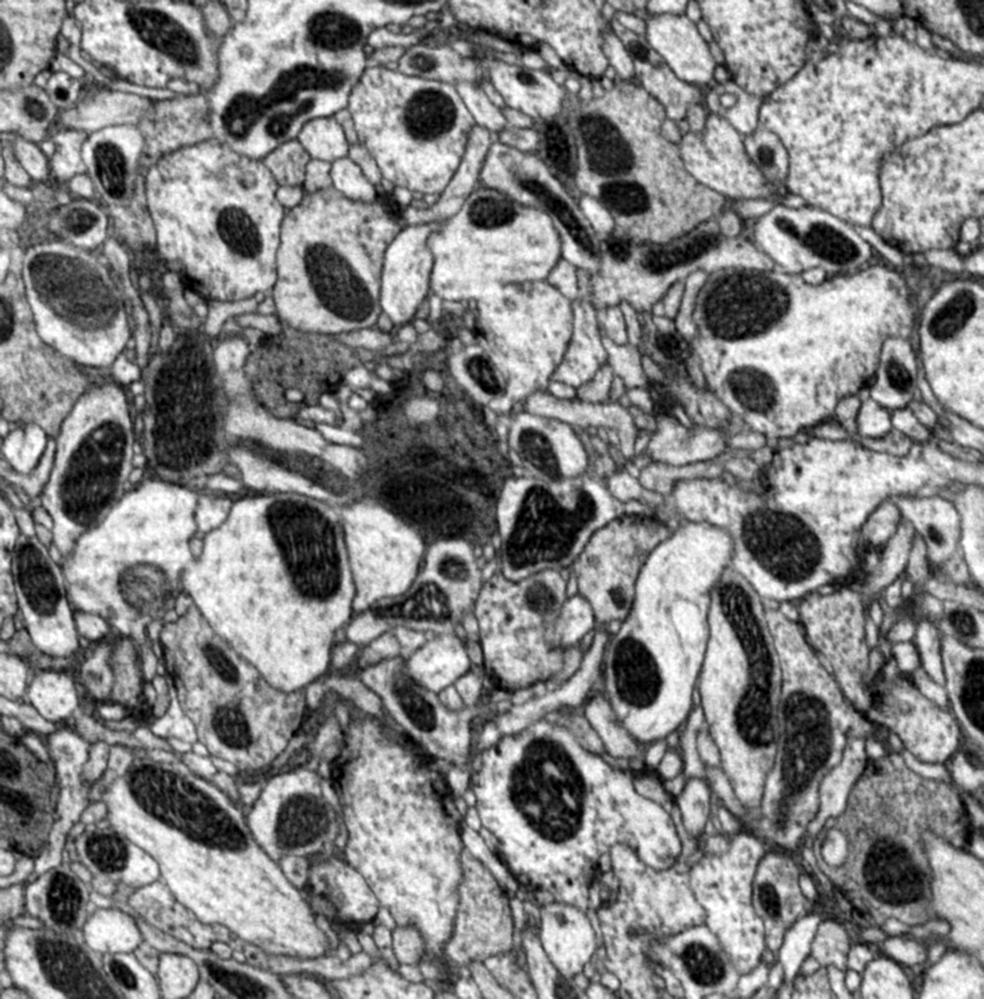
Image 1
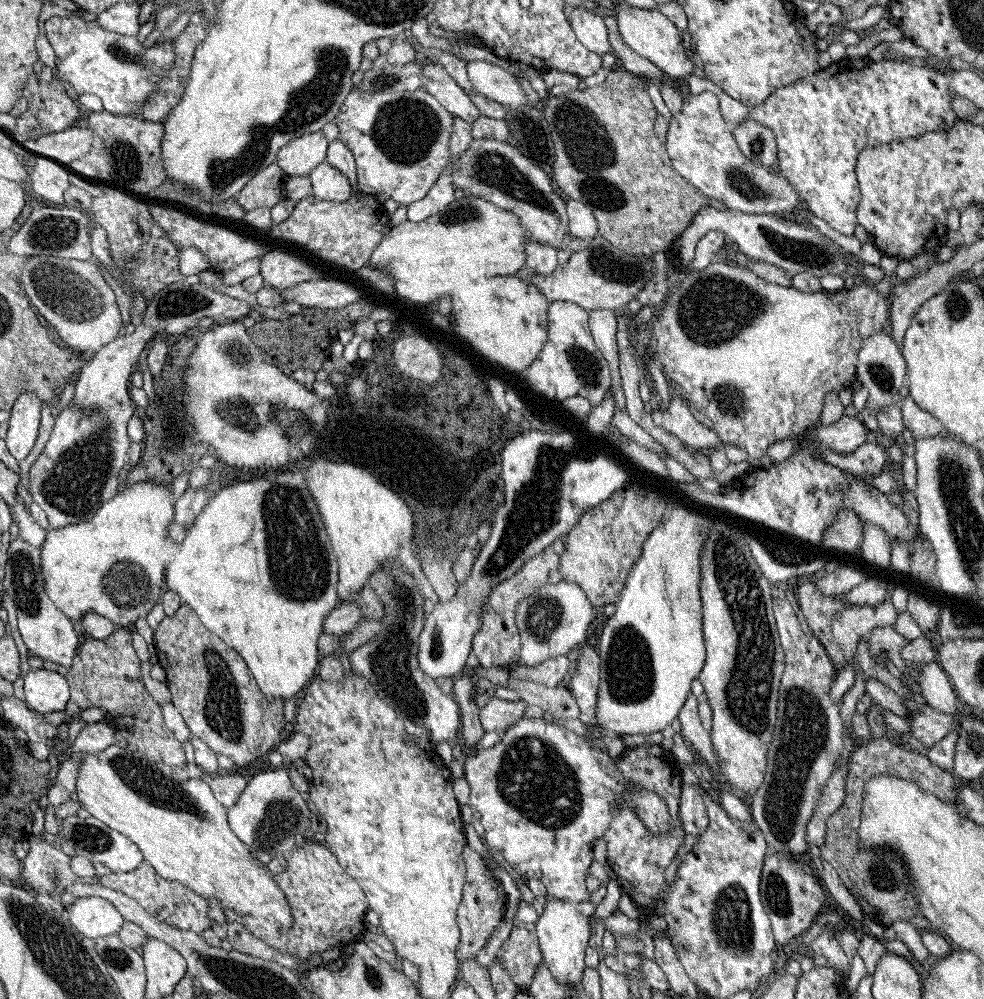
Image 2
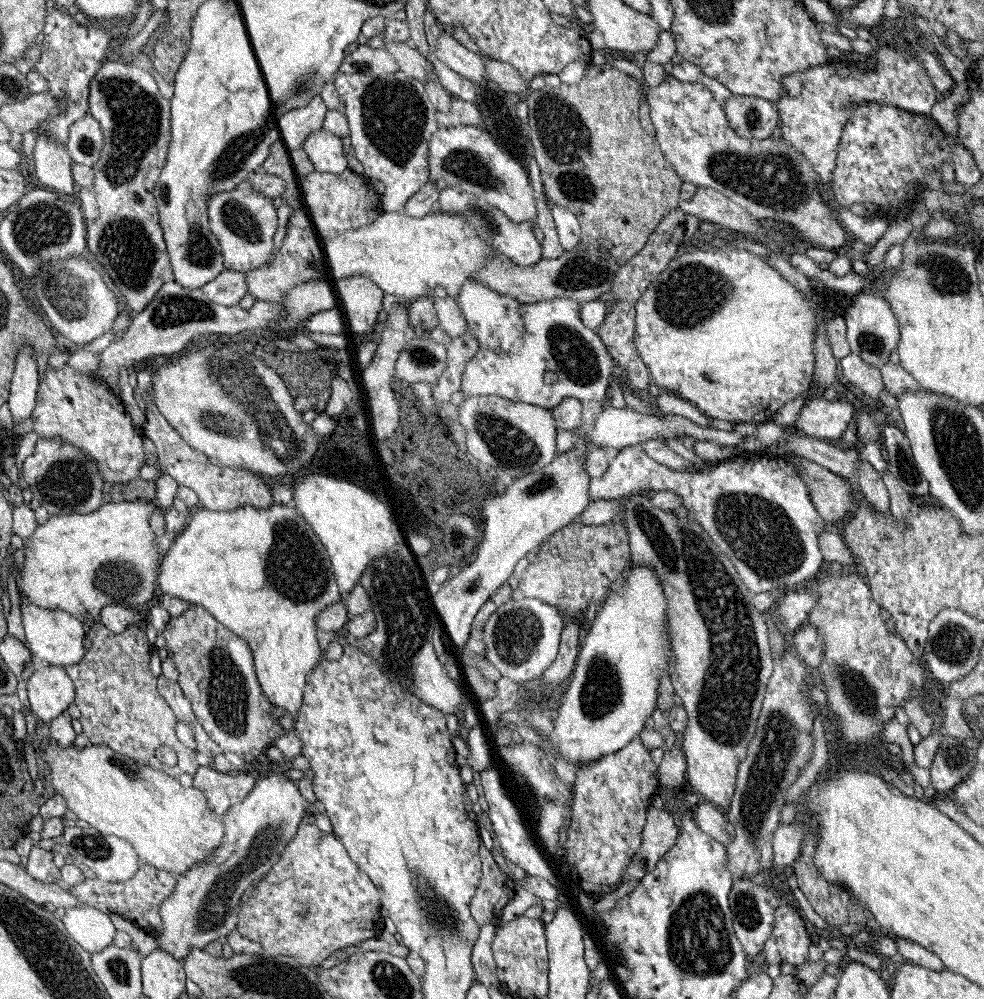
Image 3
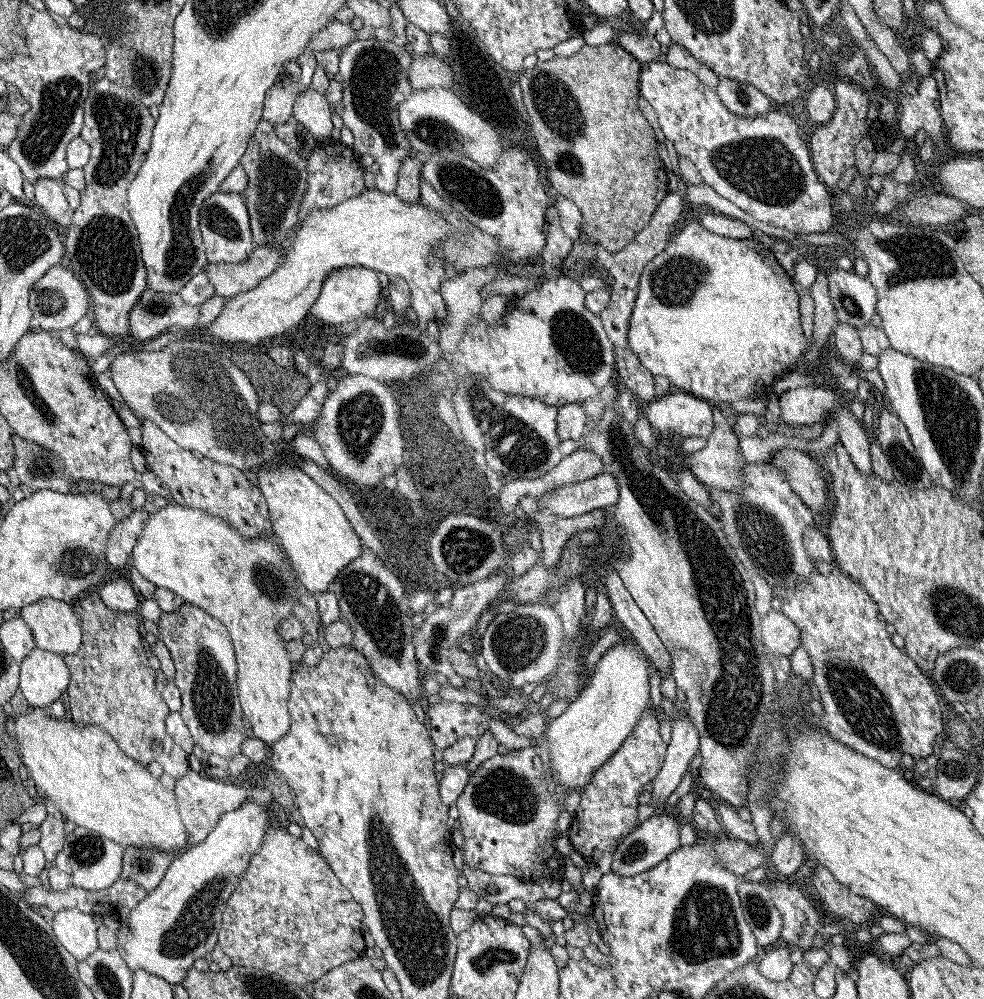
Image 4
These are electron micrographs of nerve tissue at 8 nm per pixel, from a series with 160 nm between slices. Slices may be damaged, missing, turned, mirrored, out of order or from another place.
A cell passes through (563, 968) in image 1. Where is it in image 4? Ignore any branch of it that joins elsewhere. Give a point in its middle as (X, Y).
(537, 997)

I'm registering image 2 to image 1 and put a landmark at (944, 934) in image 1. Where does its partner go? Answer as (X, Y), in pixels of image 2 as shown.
(961, 928)

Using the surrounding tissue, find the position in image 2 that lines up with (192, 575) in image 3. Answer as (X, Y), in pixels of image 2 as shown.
(180, 575)

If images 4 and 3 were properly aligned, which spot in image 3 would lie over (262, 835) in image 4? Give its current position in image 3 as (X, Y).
(270, 821)

